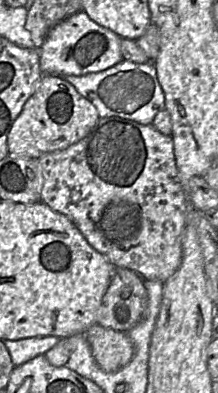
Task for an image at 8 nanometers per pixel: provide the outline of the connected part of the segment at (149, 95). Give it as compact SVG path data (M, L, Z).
M123 59L118 64L101 72L83 76L61 75L60 77L74 86L83 97L95 106L100 118L120 117L142 125L152 125L156 114L165 109L164 92L157 78L156 68L152 61L144 64L136 64Z

